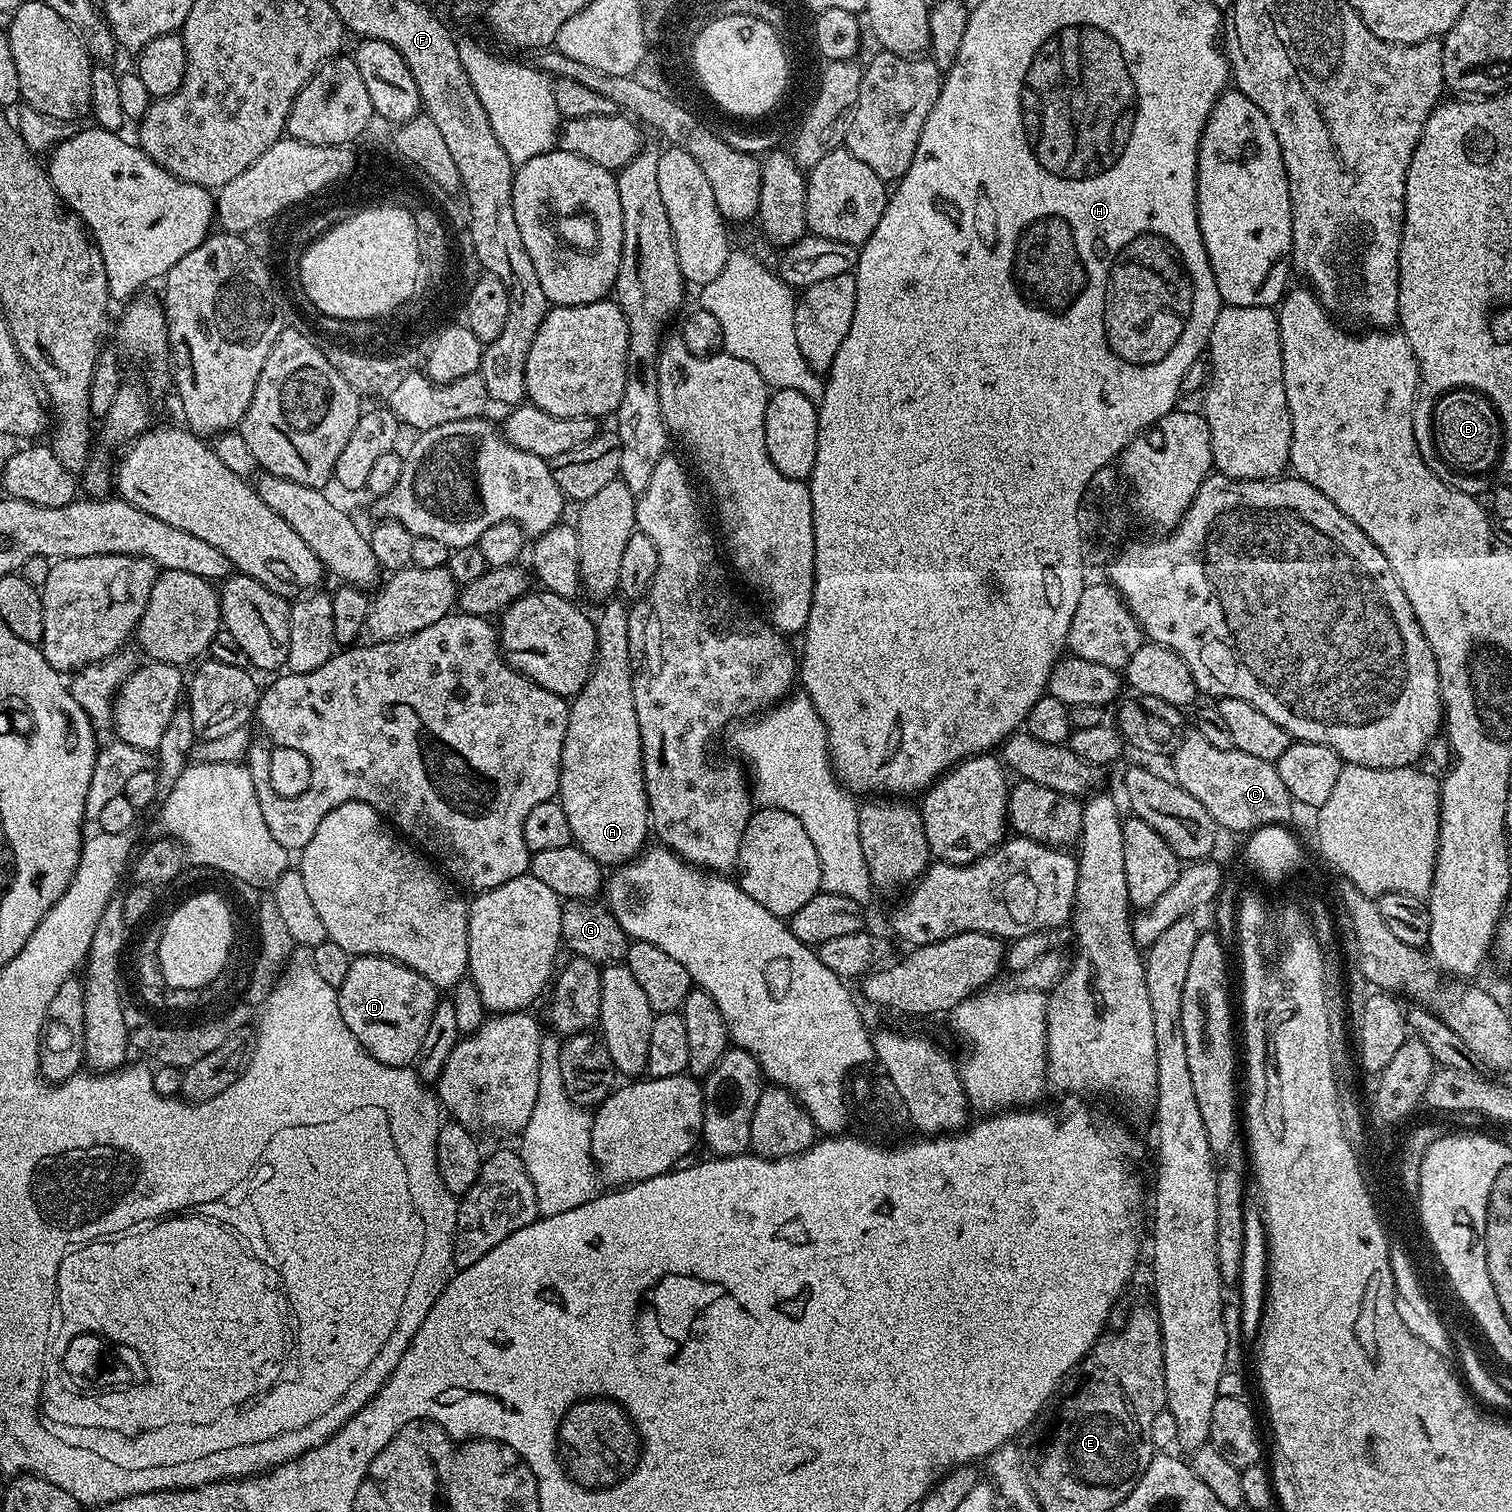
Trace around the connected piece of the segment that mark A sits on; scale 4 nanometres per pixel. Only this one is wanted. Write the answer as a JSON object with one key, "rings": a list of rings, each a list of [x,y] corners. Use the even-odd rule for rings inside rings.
{"rings":[[[609,599],[601,607],[605,608],[601,610],[600,617],[597,615],[594,620],[596,662],[592,666],[592,674],[584,689],[570,700],[558,793],[558,803],[562,806],[562,810],[566,810],[566,822],[570,822],[573,841],[583,852],[590,853],[602,866],[609,866],[608,864],[619,866],[636,859],[645,847],[644,839],[650,836],[642,738],[638,730],[638,714],[634,710],[632,689],[629,609],[619,599],[617,600]]]}

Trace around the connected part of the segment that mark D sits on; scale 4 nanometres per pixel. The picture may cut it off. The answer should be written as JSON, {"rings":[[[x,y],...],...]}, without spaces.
{"rings":[[[388,956],[355,957],[350,971],[346,974],[346,982],[342,982],[338,990],[338,1006],[342,1010],[346,1026],[350,1026],[350,1034],[358,1038],[360,1045],[375,1060],[395,1068],[411,1065],[419,1056],[422,1042],[426,1038],[426,1030],[430,1030],[437,1003],[438,989],[426,977],[410,970],[405,964],[399,964],[397,960],[391,960]]]}

